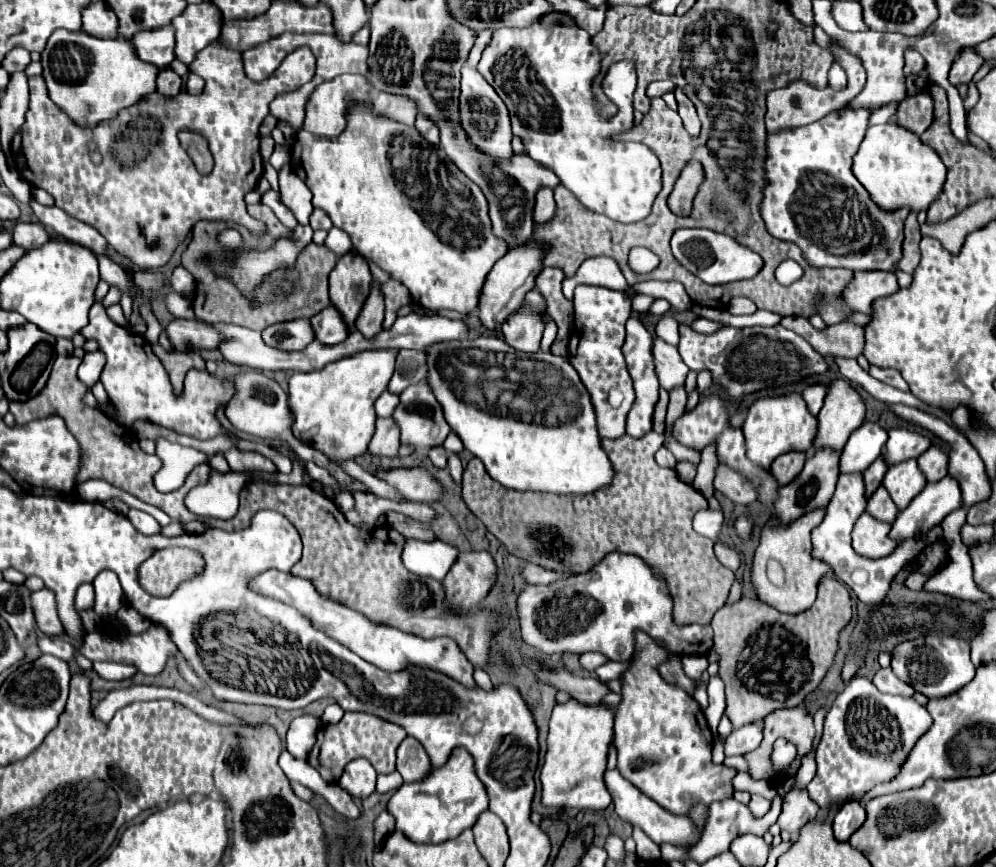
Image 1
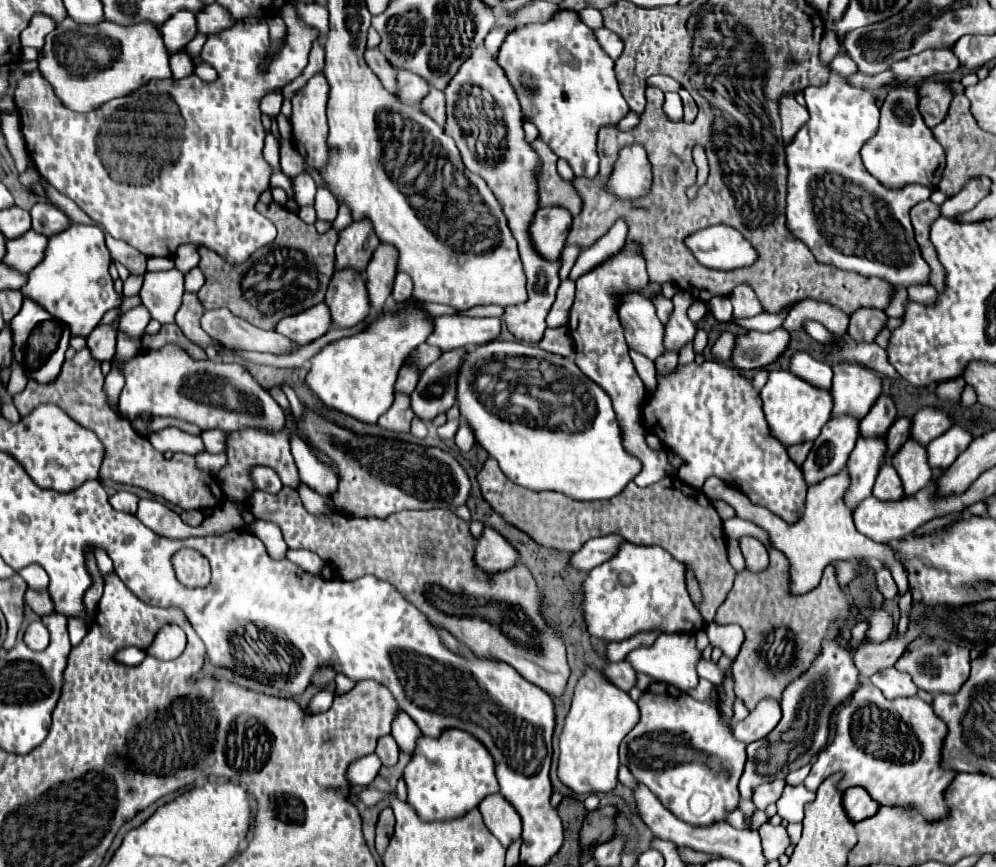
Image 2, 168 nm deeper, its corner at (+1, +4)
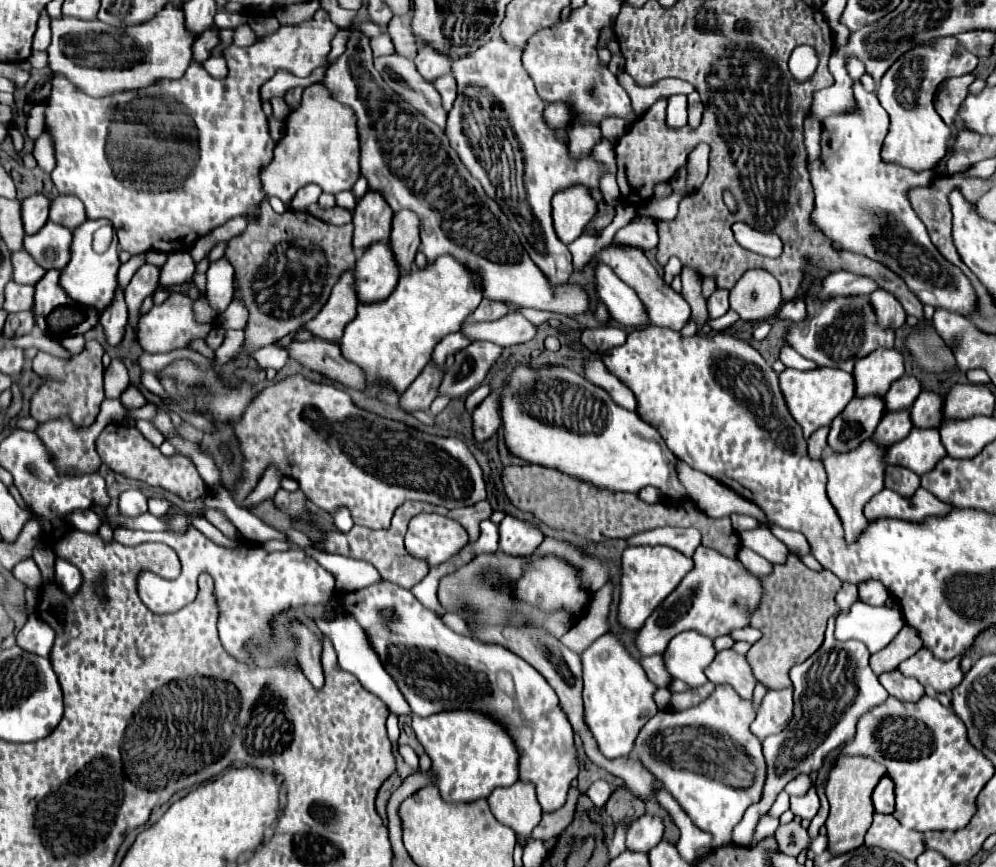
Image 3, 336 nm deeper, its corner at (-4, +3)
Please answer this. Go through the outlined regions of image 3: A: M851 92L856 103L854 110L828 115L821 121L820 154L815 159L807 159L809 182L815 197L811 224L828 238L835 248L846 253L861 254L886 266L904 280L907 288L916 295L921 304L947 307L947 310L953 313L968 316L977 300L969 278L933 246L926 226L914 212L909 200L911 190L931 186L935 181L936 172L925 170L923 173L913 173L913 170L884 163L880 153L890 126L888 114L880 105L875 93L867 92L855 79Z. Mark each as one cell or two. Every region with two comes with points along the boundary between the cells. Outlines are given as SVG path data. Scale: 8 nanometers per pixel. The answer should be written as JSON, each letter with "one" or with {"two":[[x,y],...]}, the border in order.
{"A":"one"}

